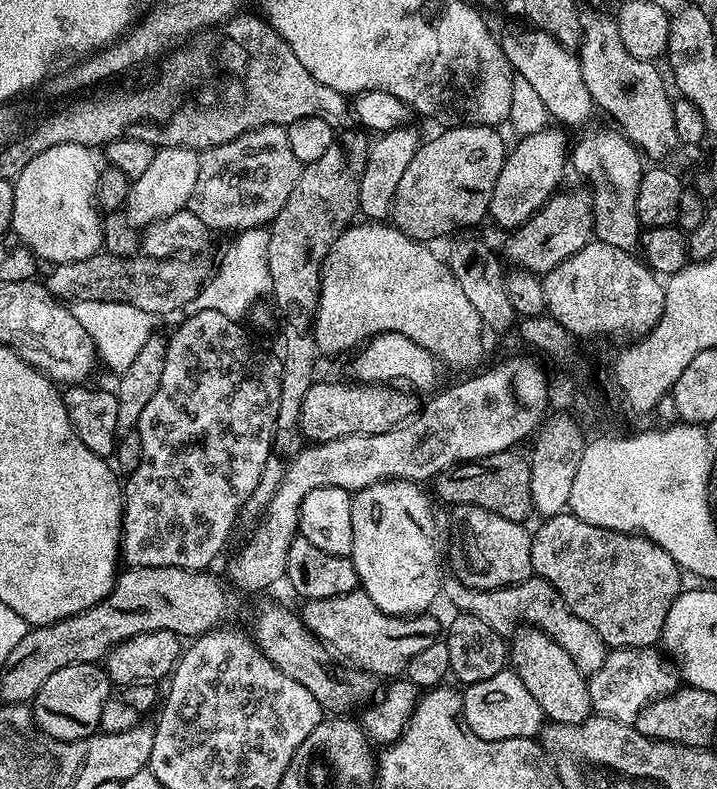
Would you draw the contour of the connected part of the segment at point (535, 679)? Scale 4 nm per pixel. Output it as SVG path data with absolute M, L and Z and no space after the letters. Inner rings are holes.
M524 626L519 630L521 632L510 640L510 668L522 678L522 686L534 694L534 702L538 702L545 717L554 724L581 724L593 715L589 677L576 669L570 654L539 628Z

